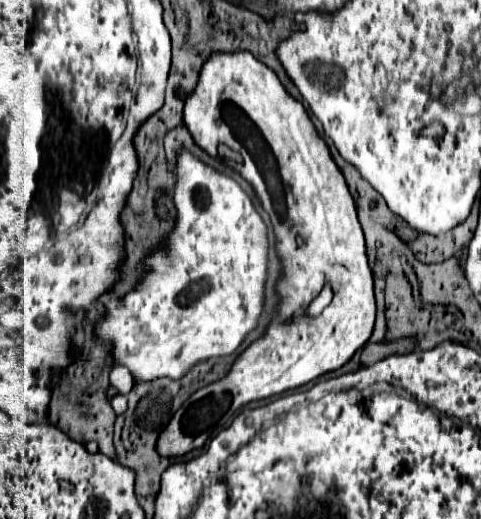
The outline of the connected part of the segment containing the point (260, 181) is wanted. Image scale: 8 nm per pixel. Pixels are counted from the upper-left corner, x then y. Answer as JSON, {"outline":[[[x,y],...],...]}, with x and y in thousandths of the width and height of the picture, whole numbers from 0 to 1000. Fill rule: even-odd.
{"outline":[[[484,98],[484,102],[439,102],[414,141],[414,160],[405,175],[389,187],[385,210],[380,210],[380,233],[389,249],[397,252],[405,276],[426,287],[435,299],[451,299],[451,279],[468,276],[489,295],[497,295],[501,310],[489,314],[489,326],[530,360],[534,380],[547,395],[547,403],[559,410],[576,457],[576,484],[588,499],[588,538],[580,545],[584,565],[584,588],[580,588],[580,611],[559,626],[551,649],[522,661],[497,692],[484,699],[472,726],[464,726],[451,738],[439,738],[422,746],[418,753],[405,753],[372,792],[356,803],[339,834],[326,850],[326,869],[335,877],[360,877],[376,881],[401,865],[422,861],[439,842],[447,842],[468,819],[480,811],[480,803],[514,776],[559,769],[572,761],[584,761],[601,750],[617,750],[626,742],[638,742],[642,734],[659,730],[672,719],[696,715],[713,707],[742,672],[751,672],[763,653],[775,642],[780,630],[780,568],[775,568],[775,526],[763,499],[759,480],[759,457],[755,441],[742,426],[742,407],[734,380],[721,364],[721,353],[713,345],[713,333],[688,306],[688,295],[676,279],[676,272],[655,256],[655,245],[634,218],[630,202],[609,191],[584,152],[572,137],[563,137],[551,121],[530,114],[522,98]],[[543,295],[563,295],[568,310],[576,318],[576,329],[584,333],[584,356],[593,368],[593,414],[580,414],[568,391],[568,372],[551,349],[551,333],[543,326]],[[676,545],[692,549],[692,580],[663,611],[638,611],[634,599],[642,584],[663,568],[667,553]]]}

